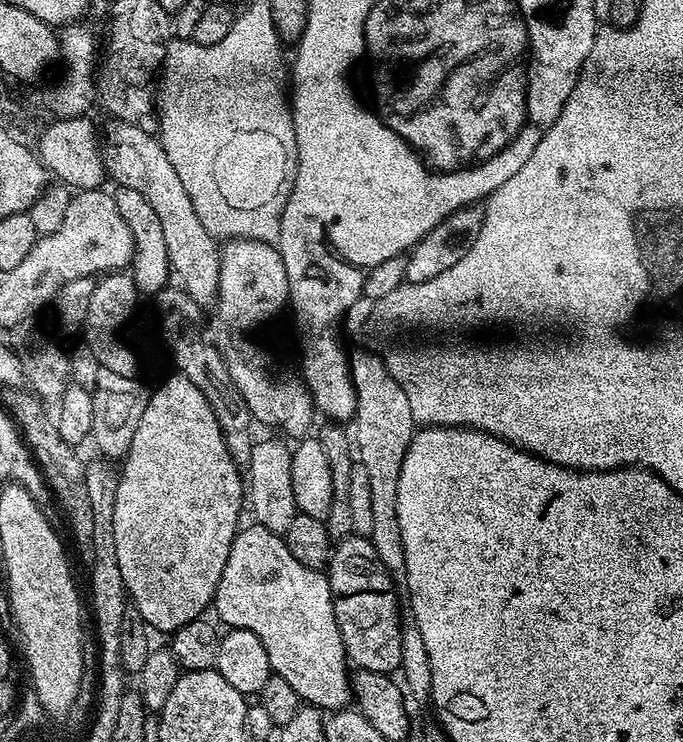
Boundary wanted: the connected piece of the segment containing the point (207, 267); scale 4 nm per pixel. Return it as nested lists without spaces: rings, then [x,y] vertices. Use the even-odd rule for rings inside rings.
[[[113,118],[107,122],[109,124],[102,128],[105,173],[111,179],[113,176],[119,187],[138,190],[138,194],[154,206],[154,214],[158,214],[158,222],[162,222],[162,238],[166,238],[171,271],[184,276],[182,284],[186,291],[197,298],[204,298],[207,292],[215,293],[220,286],[217,241],[208,233],[206,226],[202,226],[202,218],[198,218],[198,210],[194,210],[194,202],[190,202],[186,186],[182,186],[174,165],[170,158],[166,158],[166,150],[155,135],[140,130],[138,126]]]

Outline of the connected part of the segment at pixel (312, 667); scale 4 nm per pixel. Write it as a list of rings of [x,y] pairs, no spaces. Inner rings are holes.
[[[255,522],[249,525],[249,528],[244,526],[237,531],[226,558],[226,570],[222,570],[222,578],[218,582],[214,612],[216,608],[220,615],[219,623],[224,623],[228,628],[241,628],[258,634],[262,646],[266,646],[273,673],[286,678],[286,682],[294,686],[305,705],[313,704],[316,708],[327,710],[343,709],[347,705],[344,703],[353,699],[352,681],[348,672],[350,661],[335,620],[327,575],[321,569],[302,566],[302,562],[290,554],[281,533],[266,530]]]

